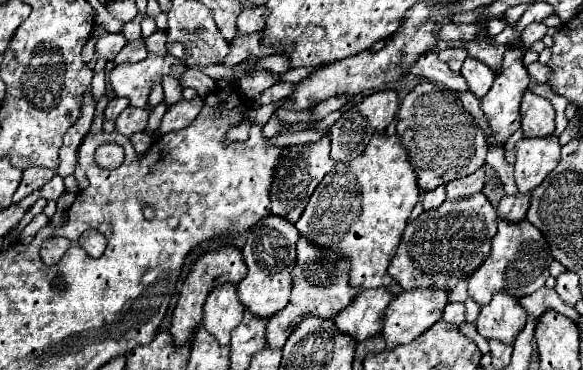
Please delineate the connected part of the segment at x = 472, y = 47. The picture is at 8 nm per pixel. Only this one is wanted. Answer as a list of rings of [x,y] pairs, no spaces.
[[[481,31],[481,33],[477,33],[473,39],[469,39],[465,43],[465,49],[467,49],[469,57],[473,57],[477,61],[483,61],[497,75],[501,71],[503,55],[509,49],[509,45],[497,45],[487,35],[487,31]]]

